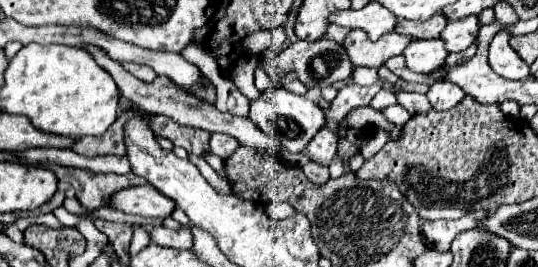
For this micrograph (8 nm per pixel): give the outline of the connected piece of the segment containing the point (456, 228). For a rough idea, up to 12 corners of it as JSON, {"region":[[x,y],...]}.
{"region":[[487,210],[459,220],[425,220],[421,230],[435,250],[449,250],[453,238],[475,228]]}

